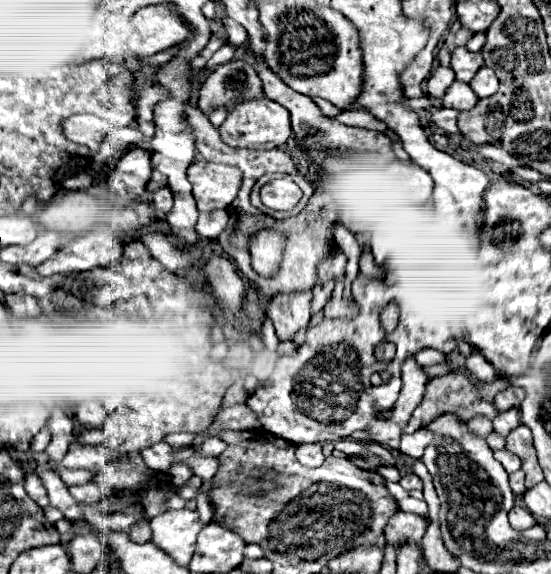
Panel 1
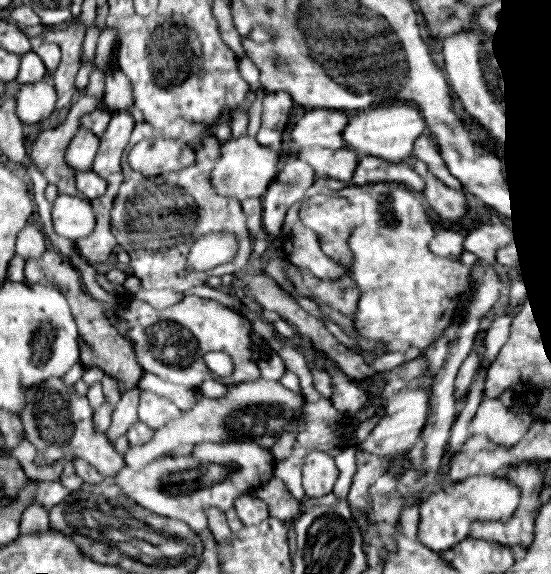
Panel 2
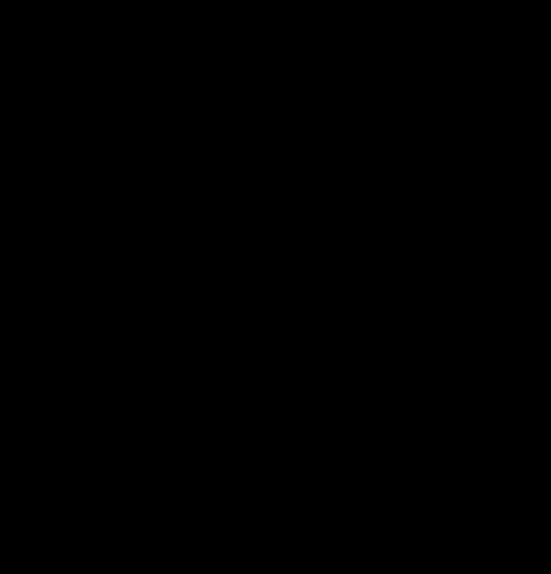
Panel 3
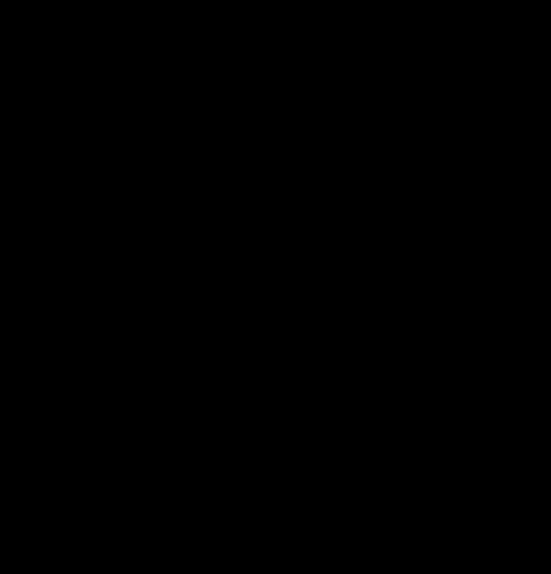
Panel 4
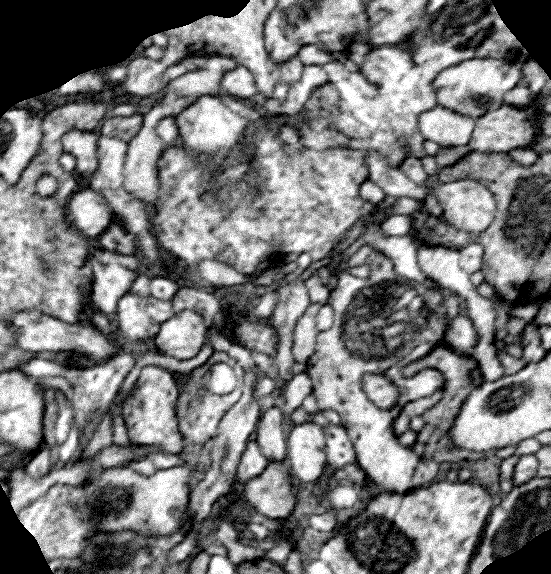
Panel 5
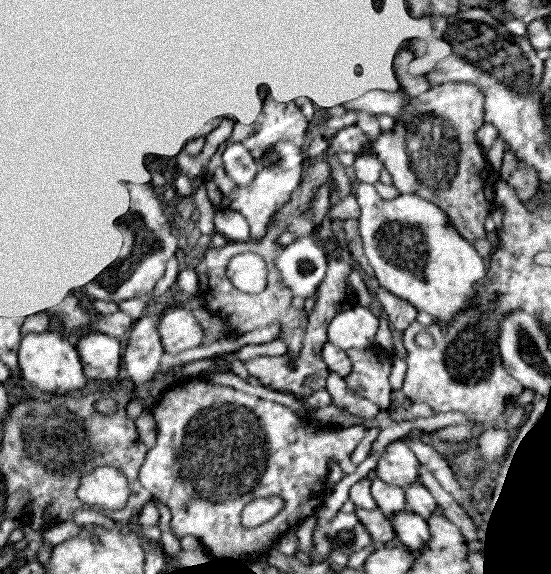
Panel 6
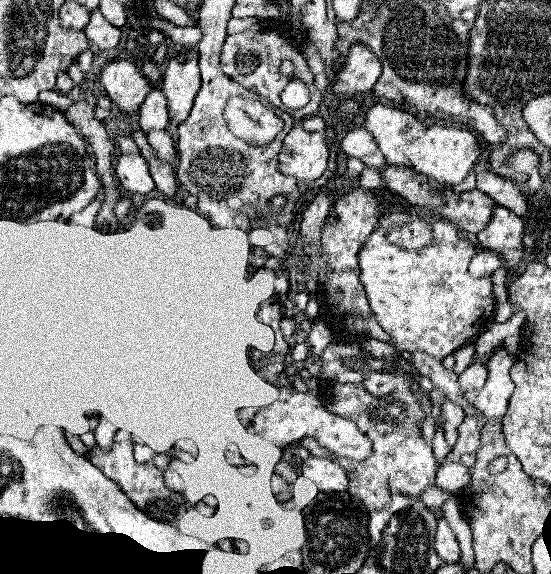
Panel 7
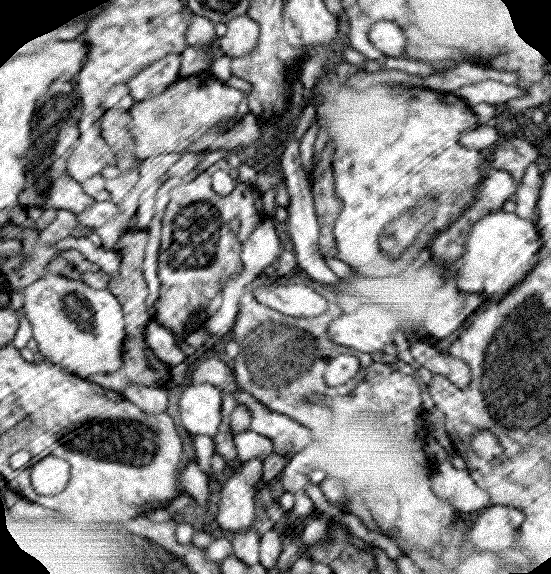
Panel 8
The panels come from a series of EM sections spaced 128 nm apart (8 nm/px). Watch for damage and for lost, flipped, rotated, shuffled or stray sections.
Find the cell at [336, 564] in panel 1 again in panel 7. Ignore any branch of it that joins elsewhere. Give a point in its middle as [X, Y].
[144, 483]

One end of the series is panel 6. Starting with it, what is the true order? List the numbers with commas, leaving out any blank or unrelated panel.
6, 2, 8, 7, 5, 1

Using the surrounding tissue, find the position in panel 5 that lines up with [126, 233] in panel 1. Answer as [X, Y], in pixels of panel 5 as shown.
[150, 241]

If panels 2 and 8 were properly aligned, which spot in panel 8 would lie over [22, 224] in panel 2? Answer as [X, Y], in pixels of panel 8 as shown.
[159, 431]

